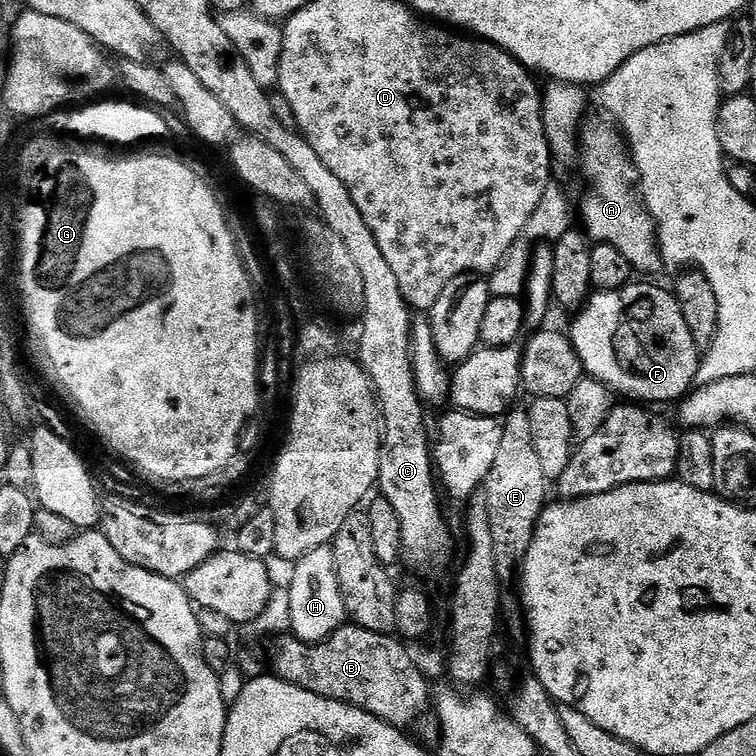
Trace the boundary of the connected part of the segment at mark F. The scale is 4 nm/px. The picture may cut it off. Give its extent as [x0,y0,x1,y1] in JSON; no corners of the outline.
[570,282,702,406]

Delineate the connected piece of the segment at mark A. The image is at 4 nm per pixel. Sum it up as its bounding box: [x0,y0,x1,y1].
[578,123,662,273]

